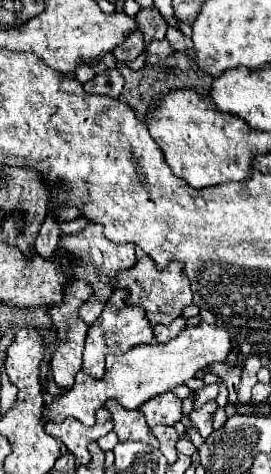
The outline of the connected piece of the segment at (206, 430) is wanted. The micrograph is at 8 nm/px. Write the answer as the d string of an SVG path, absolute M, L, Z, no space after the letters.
M209 401L203 407L193 409L191 415L189 415L203 437L207 437L213 431L213 413L215 413L215 409L217 409L217 401Z

